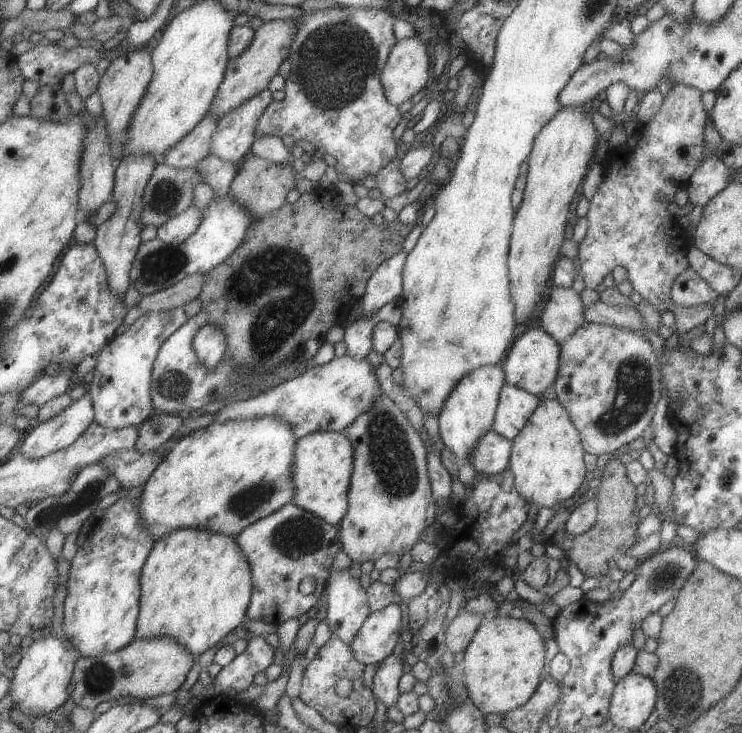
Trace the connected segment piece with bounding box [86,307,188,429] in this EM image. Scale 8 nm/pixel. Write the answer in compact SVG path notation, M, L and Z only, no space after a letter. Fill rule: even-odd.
M182 307L164 311L147 311L121 335L115 335L99 352L86 391L94 408L94 420L104 427L137 427L155 408L150 397L153 361L159 347L186 320Z

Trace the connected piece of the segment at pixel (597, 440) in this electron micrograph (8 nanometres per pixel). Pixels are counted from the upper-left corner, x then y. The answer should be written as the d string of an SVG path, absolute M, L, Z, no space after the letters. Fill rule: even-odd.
M583 321L559 345L559 364L553 390L559 404L567 411L577 429L584 452L613 454L623 444L628 444L650 426L660 397L660 368L654 348L640 332L625 327L602 325Z

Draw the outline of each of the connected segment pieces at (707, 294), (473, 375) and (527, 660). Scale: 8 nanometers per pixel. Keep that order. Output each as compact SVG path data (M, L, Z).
M687 267L675 277L670 297L679 306L712 306L718 294L693 269Z
M501 364L481 365L464 374L449 391L438 412L438 434L442 443L459 460L467 463L468 454L493 424L498 394L504 385Z
M495 615L483 620L473 638L465 647L462 665L462 683L473 706L484 716L487 713L506 713L529 700L542 679L545 664L545 645L535 626L525 618L514 619L509 615Z

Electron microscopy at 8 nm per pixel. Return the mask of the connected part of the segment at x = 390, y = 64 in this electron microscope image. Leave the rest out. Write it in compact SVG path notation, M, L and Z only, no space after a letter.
M419 36L405 37L390 48L379 77L384 97L398 107L417 91L423 90L429 78L429 56Z

